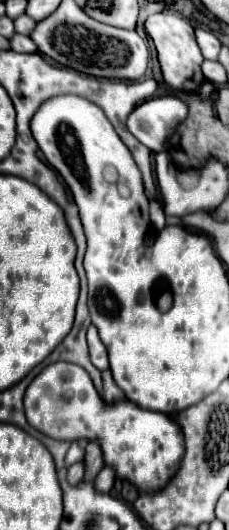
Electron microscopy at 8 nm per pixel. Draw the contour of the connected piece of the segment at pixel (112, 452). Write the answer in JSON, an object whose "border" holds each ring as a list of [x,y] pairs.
{"border":[[[57,361],[49,367],[45,367],[29,385],[27,393],[25,393],[25,415],[27,421],[39,429],[41,433],[53,437],[53,439],[99,439],[103,453],[105,453],[105,461],[115,467],[119,477],[129,479],[133,485],[139,487],[139,491],[157,491],[161,489],[167,481],[169,475],[175,475],[177,465],[181,463],[183,457],[183,435],[177,427],[177,423],[165,415],[165,413],[155,413],[155,411],[145,411],[129,401],[119,401],[115,405],[105,405],[101,401],[101,397],[97,395],[93,381],[89,379],[89,375],[85,375],[83,367],[77,367],[75,363],[67,363],[67,361]]]}

